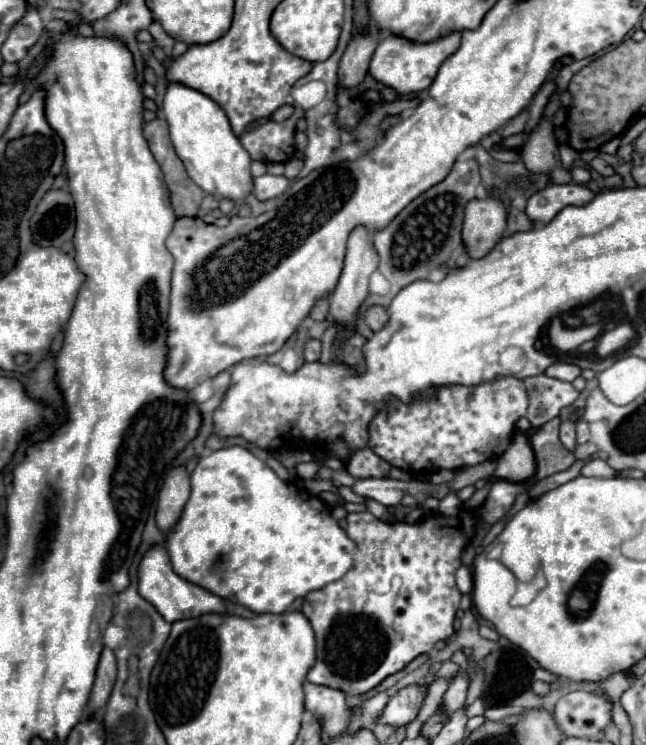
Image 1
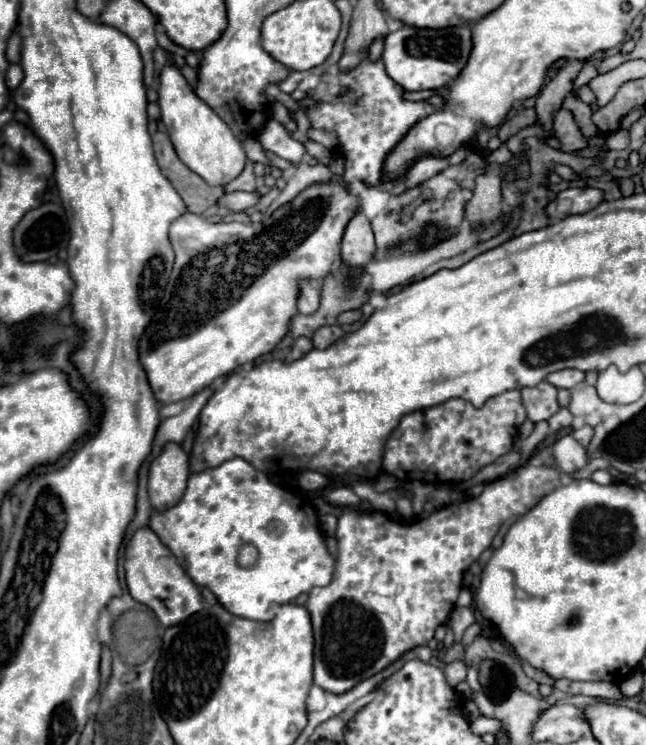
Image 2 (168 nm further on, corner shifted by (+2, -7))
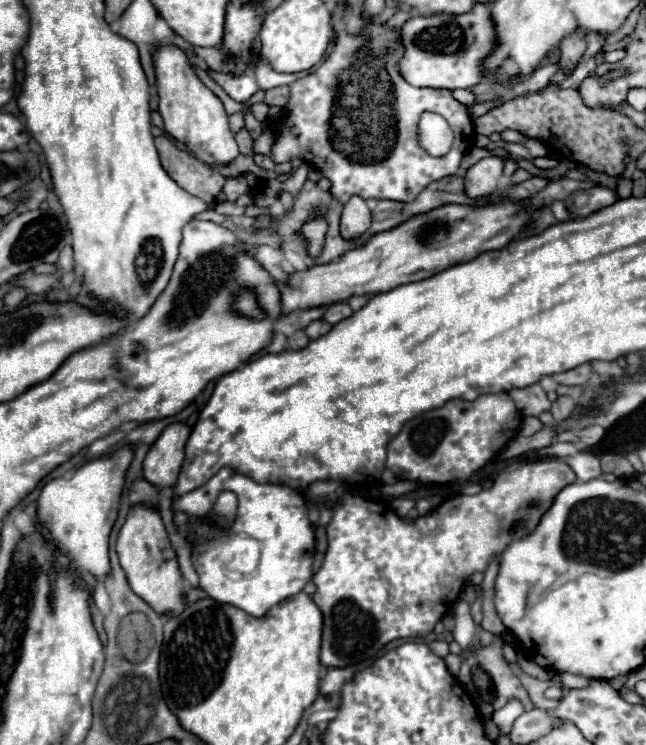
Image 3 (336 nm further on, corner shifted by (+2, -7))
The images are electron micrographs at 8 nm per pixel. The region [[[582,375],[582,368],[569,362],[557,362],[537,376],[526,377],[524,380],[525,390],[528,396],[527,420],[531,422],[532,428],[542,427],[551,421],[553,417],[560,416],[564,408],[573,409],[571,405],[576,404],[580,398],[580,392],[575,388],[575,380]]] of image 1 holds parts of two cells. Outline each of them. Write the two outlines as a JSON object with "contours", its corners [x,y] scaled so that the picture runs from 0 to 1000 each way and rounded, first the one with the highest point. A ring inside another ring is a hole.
{"contours":[[[[862,486],[850,491],[844,503],[879,514],[890,514],[893,506],[901,503],[901,494],[881,486]]],[[[844,499],[814,506],[811,515],[817,532],[814,561],[822,566],[825,576],[839,573],[856,560],[867,558],[873,548],[887,549],[884,544],[890,538],[893,542],[898,534],[890,514],[848,506]]]]}

